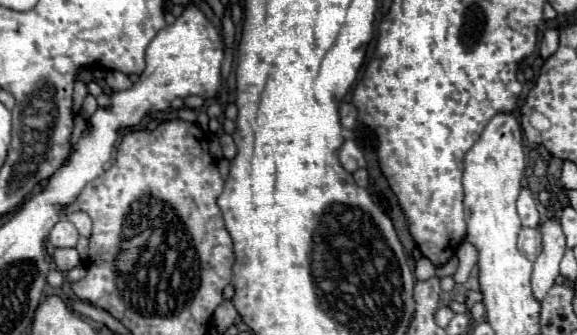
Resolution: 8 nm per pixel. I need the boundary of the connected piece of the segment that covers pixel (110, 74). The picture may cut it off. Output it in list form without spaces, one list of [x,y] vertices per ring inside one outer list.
[[[107,71],[107,77],[105,77],[107,85],[113,89],[113,91],[123,91],[123,89],[129,89],[133,83],[131,79],[125,75],[125,73],[119,73],[119,71]]]

